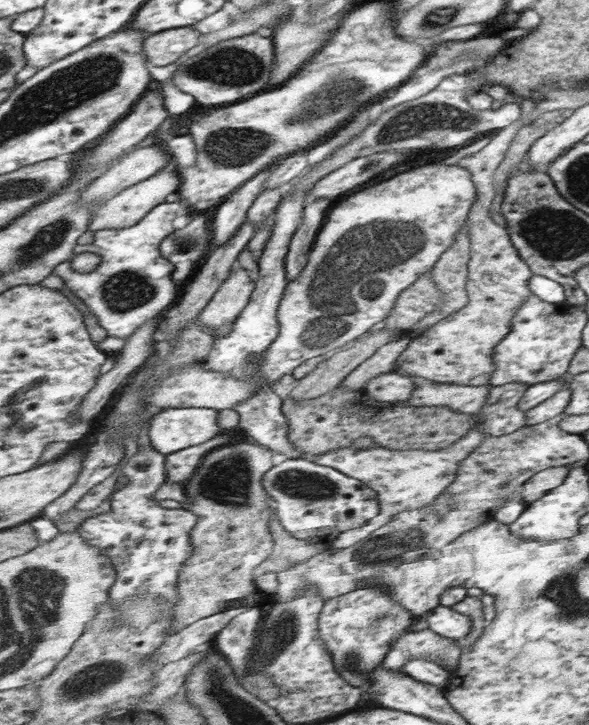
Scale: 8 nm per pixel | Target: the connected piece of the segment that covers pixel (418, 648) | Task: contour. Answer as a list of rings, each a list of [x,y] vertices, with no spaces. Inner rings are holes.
[[[434,631],[407,632],[400,634],[392,650],[386,654],[383,666],[392,672],[401,672],[407,676],[405,668],[411,658],[439,662],[440,667],[453,673],[458,670],[462,649],[458,648],[460,642],[435,634]]]

